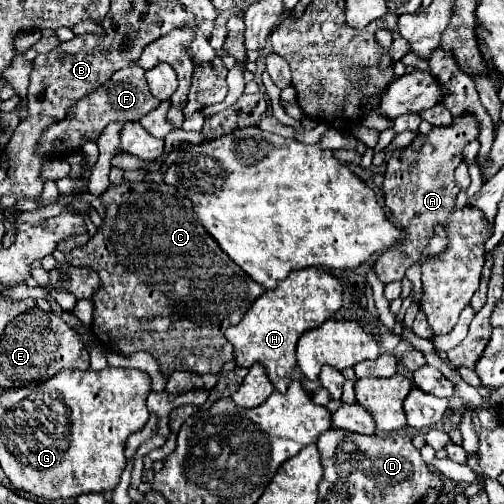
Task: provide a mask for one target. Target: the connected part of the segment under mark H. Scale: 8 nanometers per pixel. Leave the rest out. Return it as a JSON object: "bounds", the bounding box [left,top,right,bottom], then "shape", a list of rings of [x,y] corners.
{"bounds":[226,267,342,409],"shape":[[[318,267],[294,271],[284,281],[280,281],[276,289],[266,291],[262,297],[258,297],[254,305],[248,309],[246,317],[236,327],[226,329],[226,339],[234,347],[236,365],[240,367],[252,365],[248,375],[244,377],[242,387],[234,393],[234,403],[238,407],[252,409],[262,405],[272,395],[274,387],[276,391],[284,393],[292,381],[304,381],[304,375],[296,363],[296,343],[304,331],[314,329],[324,321],[332,319],[340,307],[342,307],[342,283],[334,275]]]}

